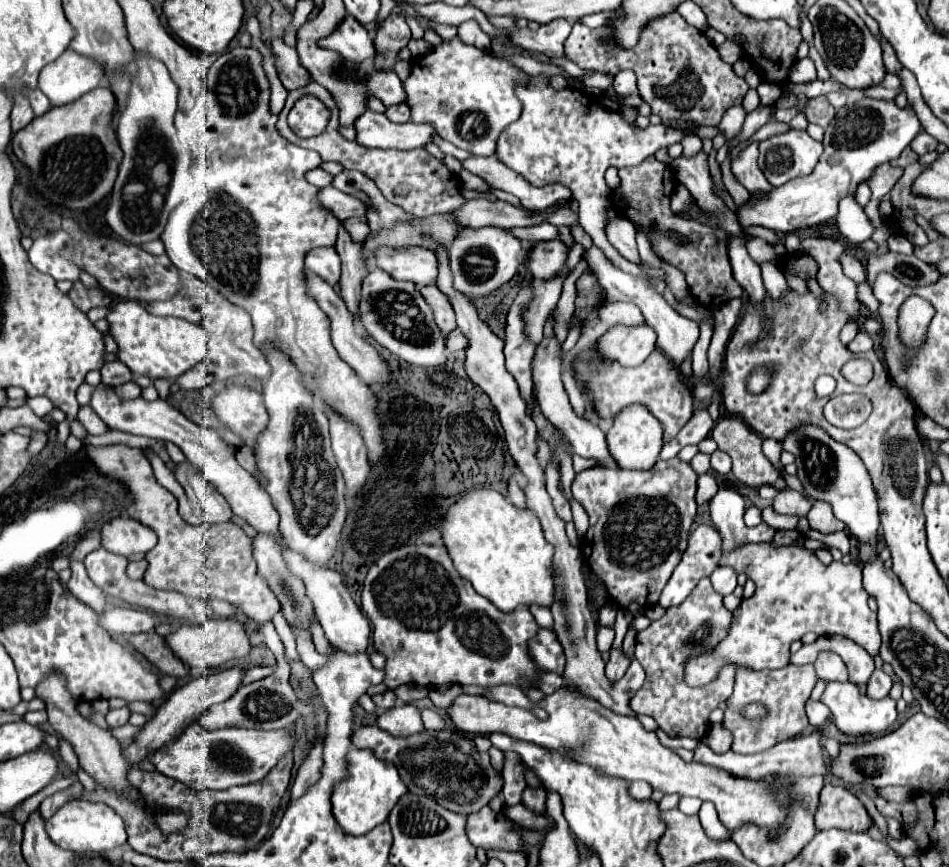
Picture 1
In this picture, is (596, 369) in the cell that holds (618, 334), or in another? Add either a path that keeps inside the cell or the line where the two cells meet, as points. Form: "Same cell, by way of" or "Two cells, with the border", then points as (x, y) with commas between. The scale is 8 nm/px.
Two cells, with the border (593, 345), (594, 350), (601, 356), (603, 361), (617, 362), (619, 365), (628, 368), (644, 363), (656, 348)

